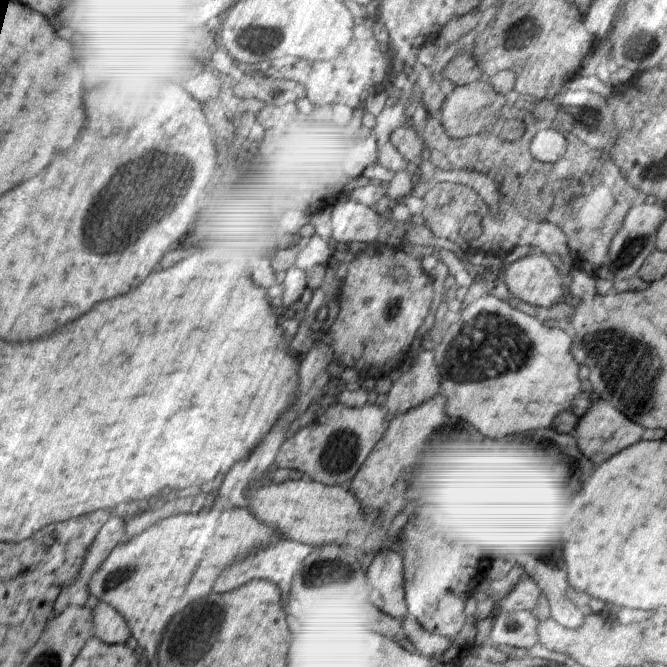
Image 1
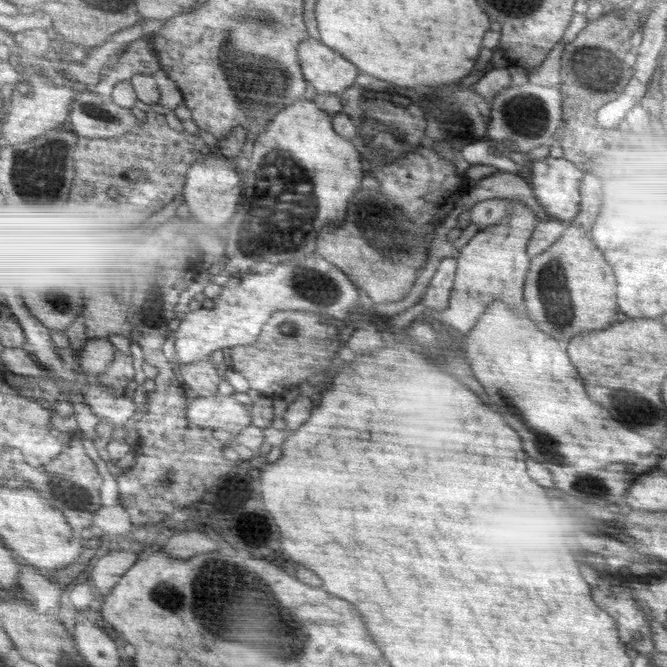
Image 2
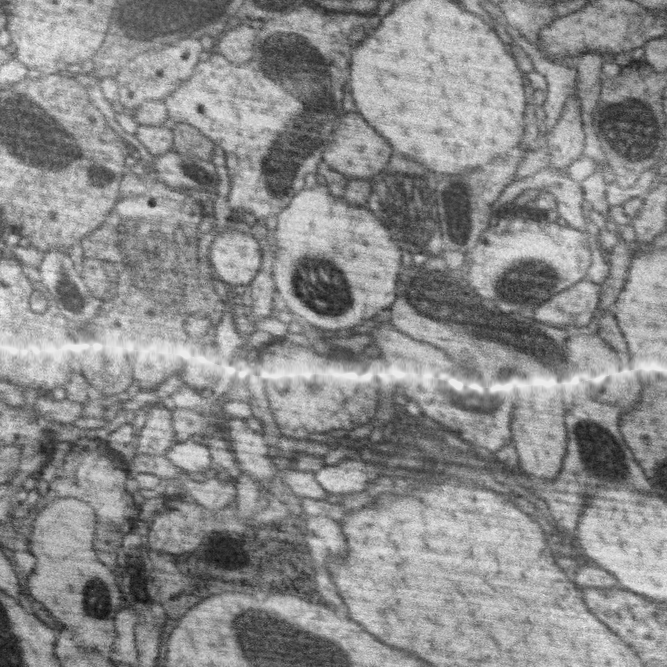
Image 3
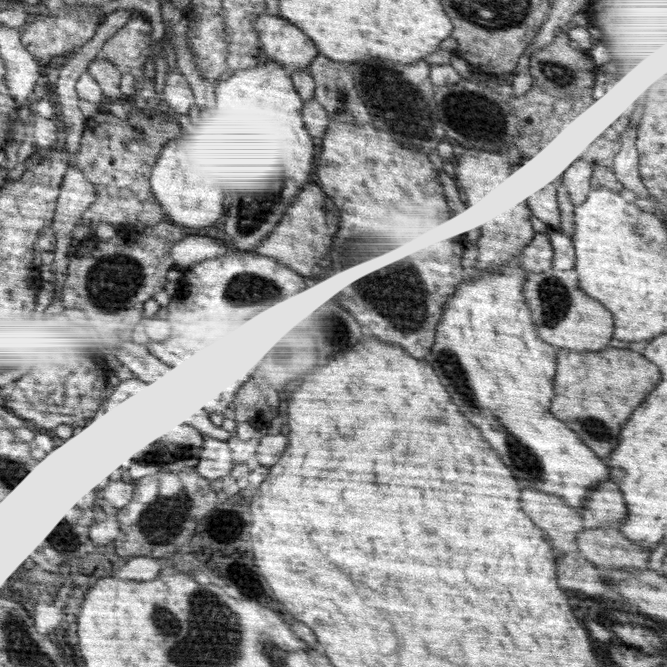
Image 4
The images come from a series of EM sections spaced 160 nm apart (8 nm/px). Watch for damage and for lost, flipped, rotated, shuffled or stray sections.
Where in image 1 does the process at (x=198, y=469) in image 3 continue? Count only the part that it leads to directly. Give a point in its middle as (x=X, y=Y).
(x=362, y=153)

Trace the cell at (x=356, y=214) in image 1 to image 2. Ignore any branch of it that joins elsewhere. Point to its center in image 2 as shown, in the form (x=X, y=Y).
(x=200, y=377)

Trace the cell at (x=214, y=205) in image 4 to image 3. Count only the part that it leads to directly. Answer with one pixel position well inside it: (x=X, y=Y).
(x=236, y=259)

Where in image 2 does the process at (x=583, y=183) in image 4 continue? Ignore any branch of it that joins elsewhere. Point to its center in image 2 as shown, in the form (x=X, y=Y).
(x=591, y=195)

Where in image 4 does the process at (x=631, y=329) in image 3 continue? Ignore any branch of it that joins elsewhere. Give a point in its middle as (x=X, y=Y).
(x=623, y=255)

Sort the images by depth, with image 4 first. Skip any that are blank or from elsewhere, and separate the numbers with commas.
4, 2, 1, 3

